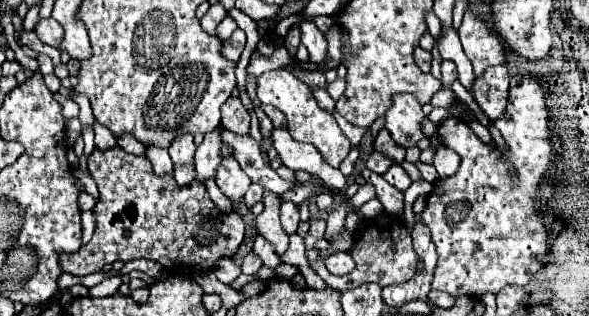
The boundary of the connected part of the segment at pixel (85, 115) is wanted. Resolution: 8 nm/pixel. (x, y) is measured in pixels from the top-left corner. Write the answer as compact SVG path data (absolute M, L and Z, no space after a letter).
M70 91L70 97L80 105L80 115L78 115L78 119L80 119L82 127L92 127L92 125L94 125L94 115L92 115L92 107L90 107L88 97L76 95L74 91Z

